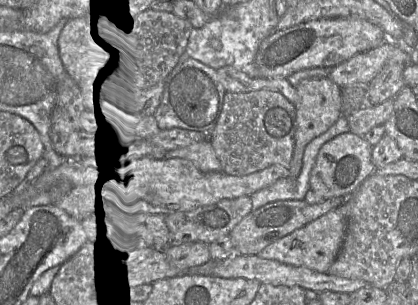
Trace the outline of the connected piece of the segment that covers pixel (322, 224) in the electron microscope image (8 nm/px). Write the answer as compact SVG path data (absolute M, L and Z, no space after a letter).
M350 201L299 228L285 237L271 243L258 256L268 260L276 260L284 264L302 266L318 272L328 272L336 259L346 233L347 217L350 212Z

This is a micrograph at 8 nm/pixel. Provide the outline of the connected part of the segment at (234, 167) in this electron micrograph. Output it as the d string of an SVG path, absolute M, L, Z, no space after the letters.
M266 88L249 92L225 91L223 107L209 140L222 172L245 176L275 164L288 169L294 153L296 128L296 106L281 92Z

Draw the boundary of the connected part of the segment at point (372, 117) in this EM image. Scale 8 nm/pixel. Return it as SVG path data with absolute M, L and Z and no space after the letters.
M394 98L374 105L362 107L346 115L350 131L356 135L364 136L369 130L378 125L384 125L394 110Z

